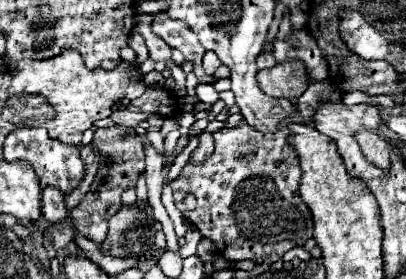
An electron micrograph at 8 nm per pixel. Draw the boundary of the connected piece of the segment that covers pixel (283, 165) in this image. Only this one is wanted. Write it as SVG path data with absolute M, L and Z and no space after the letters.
M236 113L236 115L232 115L232 117L228 119L228 125L226 125L224 129L220 129L220 131L214 133L214 145L216 145L214 153L212 153L204 163L200 163L200 165L186 165L186 167L182 169L182 173L172 181L174 201L176 201L178 207L180 207L180 203L182 203L182 199L184 199L186 193L196 195L196 199L198 199L196 209L194 209L194 211L182 209L182 215L184 215L190 223L194 223L194 227L202 233L202 237L208 237L210 241L214 241L216 247L218 247L218 251L220 251L220 255L224 255L228 261L250 259L250 261L254 261L254 263L276 263L278 257L282 257L288 249L292 249L292 247L302 247L302 245L304 245L308 239L312 239L312 235L314 235L312 213L310 213L308 205L306 205L306 203L300 199L300 195L298 195L298 187L300 187L300 179L302 179L302 169L300 169L296 151L294 151L292 145L288 143L288 135L290 135L290 131L288 131L286 125L280 127L278 133L258 133L258 131L252 131L252 129L242 121L242 115Z

